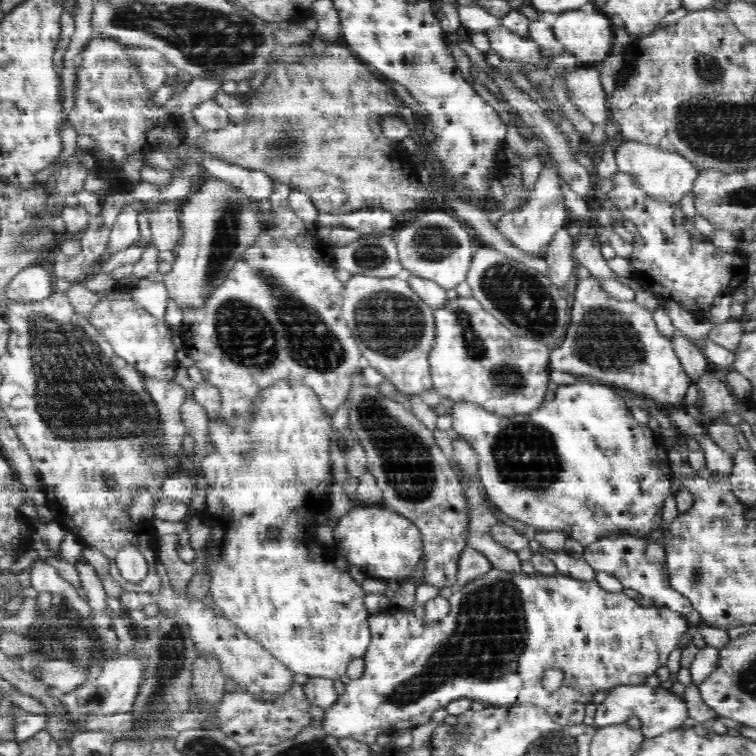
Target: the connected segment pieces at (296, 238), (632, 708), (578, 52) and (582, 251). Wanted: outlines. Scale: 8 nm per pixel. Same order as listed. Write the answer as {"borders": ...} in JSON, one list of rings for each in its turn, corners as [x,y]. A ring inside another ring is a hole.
{"borders":[[[[278,181],[273,182],[273,191],[269,196],[272,204],[272,216],[270,222],[264,226],[262,229],[262,234],[256,238],[258,242],[254,242],[242,256],[242,260],[236,262],[236,266],[232,268],[232,272],[228,274],[226,282],[210,296],[210,298],[205,298],[204,302],[198,310],[192,310],[190,305],[186,305],[181,310],[186,310],[182,312],[184,314],[184,320],[182,320],[182,336],[184,338],[184,346],[188,346],[189,356],[194,360],[194,365],[200,368],[202,376],[204,376],[204,381],[212,386],[218,388],[222,399],[222,417],[225,420],[230,420],[230,416],[238,416],[238,412],[242,412],[242,408],[246,408],[246,400],[250,400],[250,396],[258,394],[260,390],[258,388],[266,388],[266,384],[274,384],[274,380],[282,380],[282,376],[290,377],[293,380],[300,380],[316,393],[317,396],[322,396],[322,404],[326,404],[326,408],[340,408],[347,399],[347,394],[349,393],[350,383],[354,373],[361,370],[360,367],[360,357],[361,352],[357,347],[357,342],[353,337],[352,331],[347,325],[345,318],[343,317],[342,310],[342,292],[344,283],[336,279],[337,267],[335,266],[334,252],[330,252],[333,248],[327,243],[322,244],[322,240],[318,240],[318,232],[314,232],[316,228],[310,228],[310,224],[306,224],[304,220],[300,218],[293,212],[289,203],[289,194],[291,191],[291,185],[284,183],[279,183]]],[[[648,683],[638,686],[621,686],[614,691],[607,691],[606,699],[597,704],[593,725],[597,728],[603,725],[618,724],[627,721],[630,716],[636,716],[641,722],[641,731],[645,739],[658,736],[668,729],[674,729],[682,726],[682,722],[688,718],[688,708],[684,698],[672,696],[668,690],[662,690],[661,687],[650,688]]],[[[582,10],[559,13],[553,24],[556,38],[564,45],[565,51],[574,55],[580,65],[596,64],[603,61],[614,50],[615,34],[611,19],[604,14],[586,14]]],[[[594,227],[583,230],[581,233],[581,239],[575,244],[573,250],[575,262],[585,266],[588,272],[593,273],[598,278],[613,278],[617,280],[620,276],[616,275],[606,265],[607,260],[600,253],[600,245]]]]}

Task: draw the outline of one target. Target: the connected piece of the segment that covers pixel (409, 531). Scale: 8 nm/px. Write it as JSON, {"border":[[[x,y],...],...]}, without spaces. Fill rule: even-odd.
{"border":[[[381,505],[354,507],[340,517],[333,528],[335,545],[350,564],[361,567],[369,577],[380,580],[410,578],[423,560],[419,528],[405,516]]]}

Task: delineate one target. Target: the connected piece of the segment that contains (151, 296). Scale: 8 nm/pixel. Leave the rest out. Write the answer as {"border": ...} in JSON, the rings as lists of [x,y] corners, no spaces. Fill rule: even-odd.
{"border":[[[143,272],[142,284],[134,289],[131,299],[155,316],[160,322],[164,322],[164,315],[168,310],[168,291],[163,282],[154,283]]]}

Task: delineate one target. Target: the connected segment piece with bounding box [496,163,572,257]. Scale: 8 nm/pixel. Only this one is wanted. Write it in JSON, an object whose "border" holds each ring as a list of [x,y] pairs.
{"border":[[[545,163],[528,201],[519,210],[512,210],[512,212],[504,214],[496,226],[498,226],[498,232],[520,250],[534,255],[534,257],[544,257],[553,234],[564,227],[570,218],[572,215],[564,205],[564,192],[560,185],[559,171],[556,171],[556,168],[549,163]]]}

